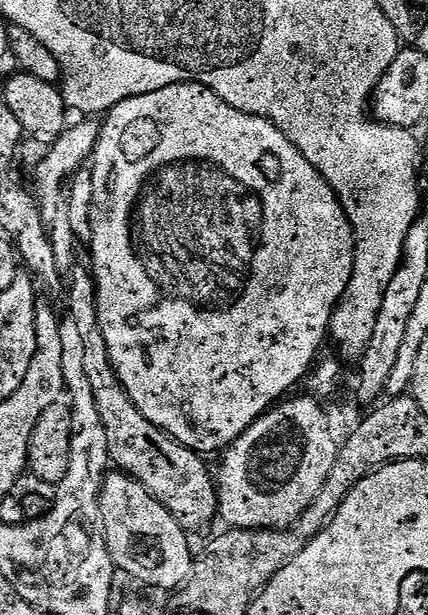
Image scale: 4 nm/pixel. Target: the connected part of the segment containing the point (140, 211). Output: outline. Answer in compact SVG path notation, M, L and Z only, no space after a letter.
M196 83L168 85L159 91L129 97L110 109L101 125L97 150L91 158L91 172L94 181L91 276L97 286L99 327L117 378L137 410L180 445L202 455L216 449L224 451L247 431L256 417L262 417L266 409L280 402L290 392L288 389L314 368L317 352L327 341L329 321L345 294L353 270L355 242L345 209L323 175L307 163L281 129L276 129L265 117L231 107L219 99L215 91Z

